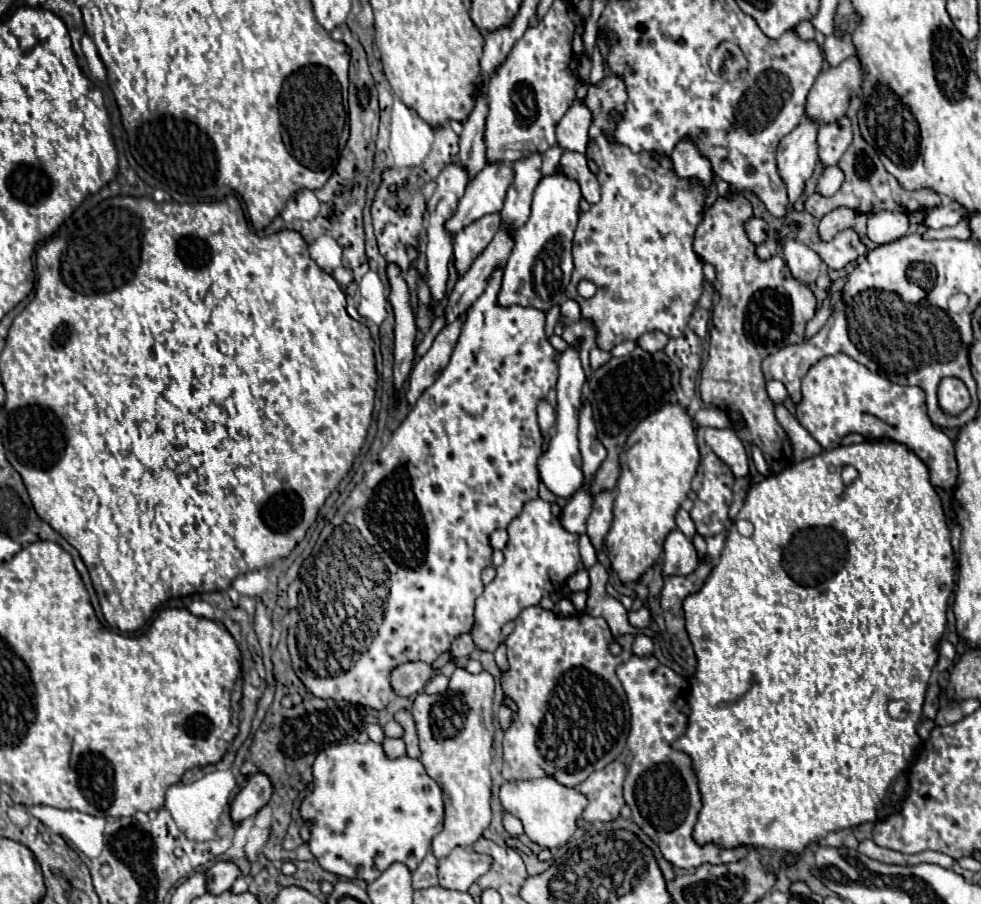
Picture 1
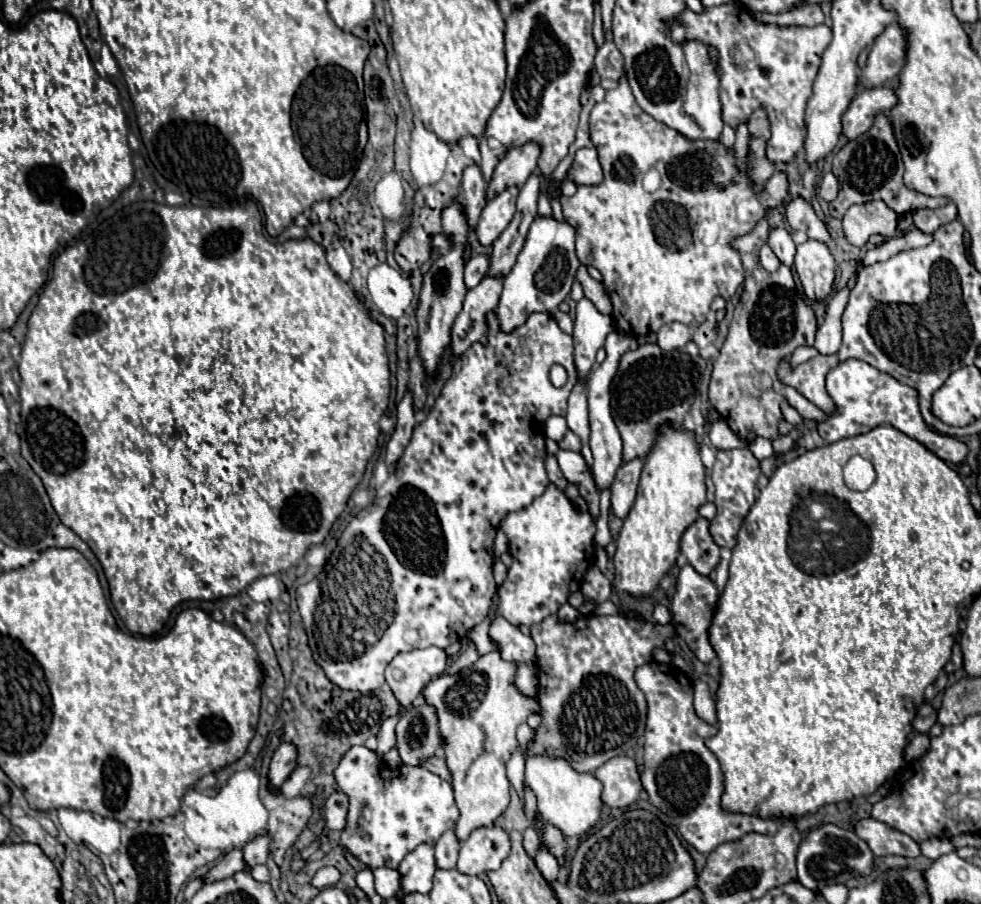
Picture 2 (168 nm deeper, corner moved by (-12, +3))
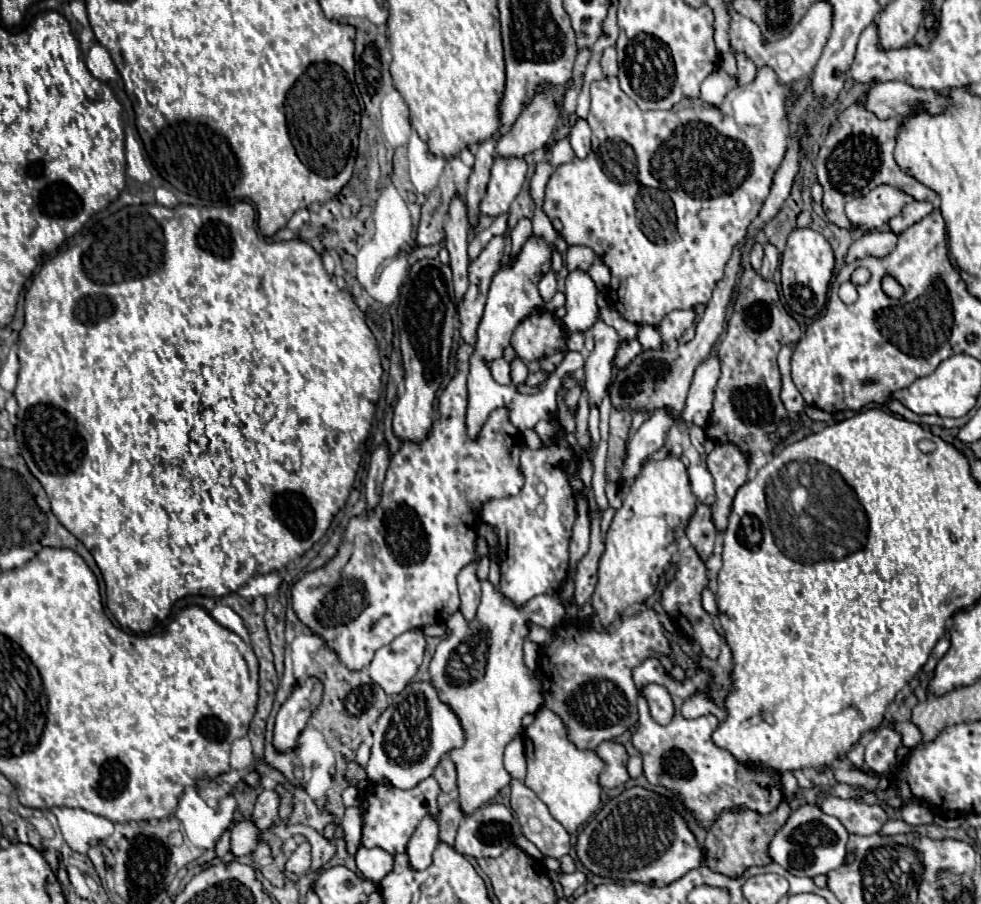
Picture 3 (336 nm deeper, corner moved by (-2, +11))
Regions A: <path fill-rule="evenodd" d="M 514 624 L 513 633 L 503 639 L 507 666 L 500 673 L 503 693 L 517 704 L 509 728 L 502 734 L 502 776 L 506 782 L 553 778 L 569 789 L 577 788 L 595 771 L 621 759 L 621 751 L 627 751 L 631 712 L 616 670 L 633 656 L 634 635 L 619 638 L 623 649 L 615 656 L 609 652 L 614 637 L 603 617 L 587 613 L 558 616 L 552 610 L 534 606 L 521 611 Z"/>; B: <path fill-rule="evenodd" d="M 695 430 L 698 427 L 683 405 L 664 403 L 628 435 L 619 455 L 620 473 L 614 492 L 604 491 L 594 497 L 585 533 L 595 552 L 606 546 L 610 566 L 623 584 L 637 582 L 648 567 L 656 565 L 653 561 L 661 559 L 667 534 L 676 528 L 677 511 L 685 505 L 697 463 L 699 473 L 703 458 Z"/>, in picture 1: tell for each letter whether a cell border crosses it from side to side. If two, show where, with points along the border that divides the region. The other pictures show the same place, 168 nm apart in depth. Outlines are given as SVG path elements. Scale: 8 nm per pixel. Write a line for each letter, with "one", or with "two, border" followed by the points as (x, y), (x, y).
A: one
B: two, border (613, 493), (612, 519), (604, 537), (604, 544)

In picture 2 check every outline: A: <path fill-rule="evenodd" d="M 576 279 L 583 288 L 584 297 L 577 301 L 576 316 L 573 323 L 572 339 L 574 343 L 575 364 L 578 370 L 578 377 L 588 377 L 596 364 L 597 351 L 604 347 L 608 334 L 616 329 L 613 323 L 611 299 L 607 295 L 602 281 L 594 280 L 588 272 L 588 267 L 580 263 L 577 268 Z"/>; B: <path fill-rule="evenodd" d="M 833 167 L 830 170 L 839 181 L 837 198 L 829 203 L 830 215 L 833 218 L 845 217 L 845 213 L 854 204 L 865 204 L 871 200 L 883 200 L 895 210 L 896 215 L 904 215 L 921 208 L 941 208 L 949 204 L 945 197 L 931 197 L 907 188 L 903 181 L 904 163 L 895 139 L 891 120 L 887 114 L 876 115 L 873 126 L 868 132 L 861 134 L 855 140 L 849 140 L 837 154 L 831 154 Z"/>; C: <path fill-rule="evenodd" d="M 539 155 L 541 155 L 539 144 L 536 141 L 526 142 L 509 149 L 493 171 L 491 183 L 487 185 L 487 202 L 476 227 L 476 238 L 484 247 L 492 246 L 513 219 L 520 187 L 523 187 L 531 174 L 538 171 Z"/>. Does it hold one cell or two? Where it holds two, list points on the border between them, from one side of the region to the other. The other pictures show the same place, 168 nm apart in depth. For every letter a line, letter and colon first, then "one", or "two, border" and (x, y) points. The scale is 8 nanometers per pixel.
A: two, border (584, 297), (586, 296), (602, 313), (609, 315)
B: one
C: two, border (519, 187), (509, 185), (487, 199)

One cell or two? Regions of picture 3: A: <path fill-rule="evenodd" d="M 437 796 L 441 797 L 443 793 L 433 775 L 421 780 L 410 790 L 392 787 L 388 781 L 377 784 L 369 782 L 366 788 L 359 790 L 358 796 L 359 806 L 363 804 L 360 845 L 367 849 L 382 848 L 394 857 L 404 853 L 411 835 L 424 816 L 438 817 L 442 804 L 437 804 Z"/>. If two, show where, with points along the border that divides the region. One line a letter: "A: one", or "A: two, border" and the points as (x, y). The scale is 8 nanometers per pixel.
A: one

